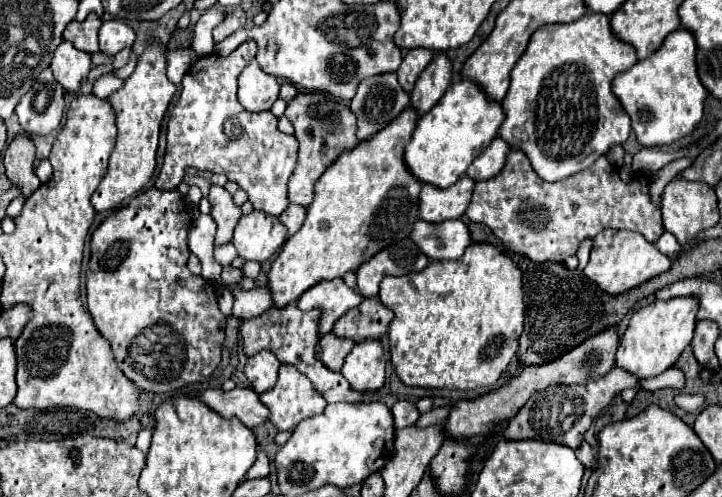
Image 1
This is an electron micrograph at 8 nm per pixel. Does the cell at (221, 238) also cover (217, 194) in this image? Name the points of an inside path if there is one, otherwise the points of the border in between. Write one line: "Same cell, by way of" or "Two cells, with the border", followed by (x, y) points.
Same cell, by way of (223, 216)

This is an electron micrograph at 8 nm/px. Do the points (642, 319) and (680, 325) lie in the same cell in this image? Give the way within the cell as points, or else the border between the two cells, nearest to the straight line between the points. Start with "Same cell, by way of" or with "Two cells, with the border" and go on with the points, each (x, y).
Same cell, by way of (661, 325)

